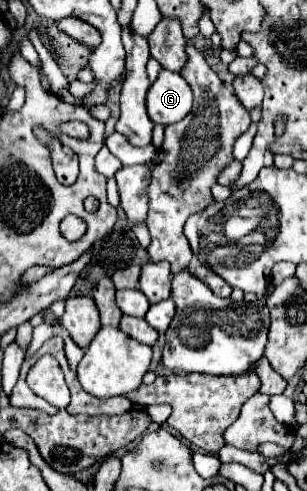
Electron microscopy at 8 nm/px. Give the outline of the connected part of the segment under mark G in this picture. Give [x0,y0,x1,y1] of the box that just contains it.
[147,69,193,125]

